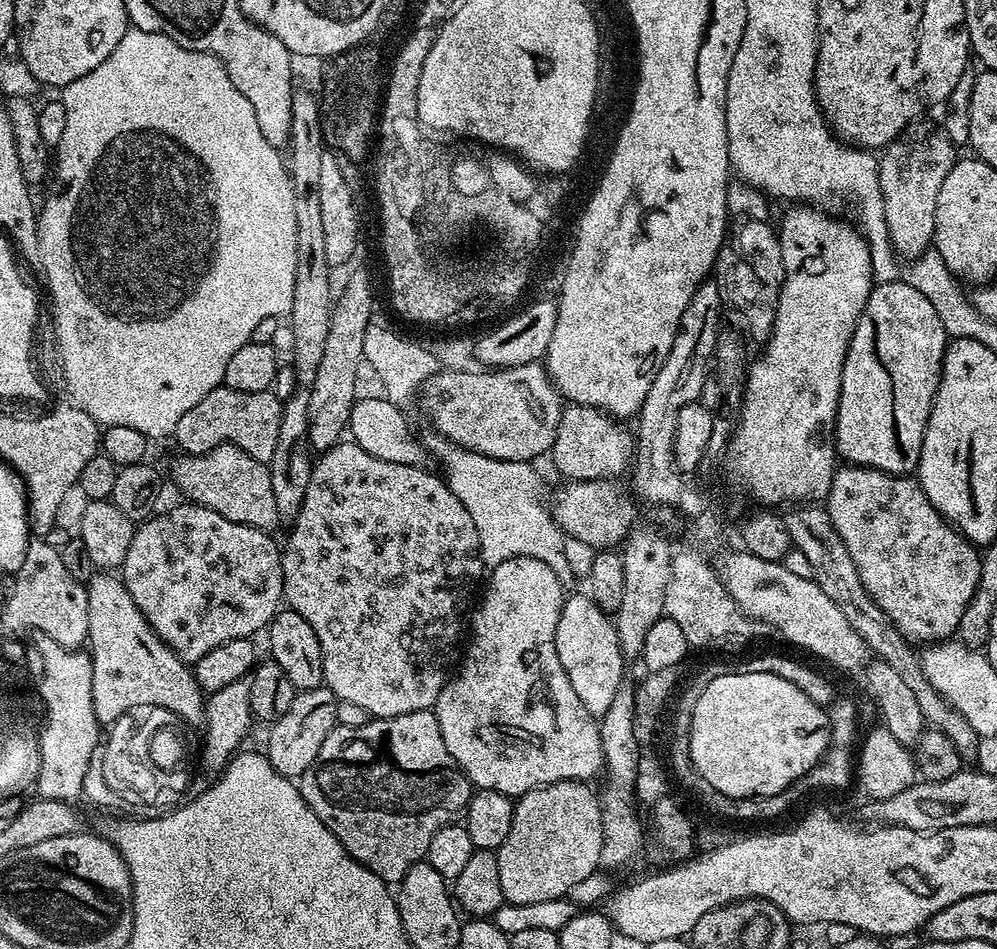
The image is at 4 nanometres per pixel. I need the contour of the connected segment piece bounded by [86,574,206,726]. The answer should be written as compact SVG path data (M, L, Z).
M93 575L86 584L87 643L92 644L92 705L97 722L102 726L115 725L139 704L169 708L184 720L203 721L206 696L193 669L183 664L148 625L148 620L130 598L123 579L111 580L108 576L111 575Z

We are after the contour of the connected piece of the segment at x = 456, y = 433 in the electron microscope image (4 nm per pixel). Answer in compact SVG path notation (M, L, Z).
M540 362L518 364L511 370L473 370L466 374L447 373L448 380L448 396L444 396L441 400L436 400L432 404L432 424L441 432L445 441L451 442L457 448L468 448L471 452L480 452L484 456L489 456L495 460L522 460L525 462L536 462L539 456L547 457L552 451L555 444L556 431L559 428L559 422L562 416L533 416L530 406L532 406L532 398L538 400L538 408L546 406L546 408L562 408L562 397L556 390L555 384L548 378L545 365Z

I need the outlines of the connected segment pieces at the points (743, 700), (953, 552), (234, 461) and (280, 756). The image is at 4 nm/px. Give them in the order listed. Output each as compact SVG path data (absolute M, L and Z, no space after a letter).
M730 670L726 675L715 677L708 686L702 698L698 700L692 716L692 726L690 735L687 737L686 744L692 753L690 759L697 772L709 783L714 790L721 791L722 794L732 796L735 799L750 799L752 797L778 795L782 791L793 787L799 776L807 777L820 763L825 752L828 751L828 713L819 704L815 704L802 692L794 686L793 682L788 682L786 678L778 677L774 673L746 673L743 670Z
M840 466L832 476L832 485L828 488L828 520L832 523L832 528L836 531L835 539L840 542L853 559L857 568L858 578L865 588L873 603L880 608L882 614L886 616L893 629L896 629L904 636L909 645L929 646L939 641L946 641L953 635L952 632L960 624L960 619L964 616L964 611L968 608L968 603L976 596L975 587L978 586L979 566L981 553L977 545L971 544L967 536L961 534L953 525L949 524L940 511L930 502L928 493L920 487L919 479L909 478L907 475L892 476L889 472L879 472L877 468L866 468L863 466Z
M223 444L206 454L198 454L197 456L180 454L177 457L177 460L172 464L172 480L176 483L177 490L184 495L185 501L214 510L230 522L238 522L251 528L272 530L276 520L281 519L278 502L274 502L274 486L270 486L268 465L259 464L254 458L250 458L250 454L246 454L238 446Z
M326 686L311 688L305 692L297 691L294 702L290 702L290 710L282 714L282 718L271 721L268 732L268 749L266 755L270 766L278 774L289 778L298 778L318 758L318 750L322 750L322 742L337 728L336 695Z

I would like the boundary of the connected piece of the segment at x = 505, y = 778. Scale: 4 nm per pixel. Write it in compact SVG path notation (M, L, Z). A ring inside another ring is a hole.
M519 556L510 558L506 562L495 565L487 577L488 585L484 588L484 597L480 600L480 609L472 616L472 641L468 644L468 653L464 656L464 665L460 668L460 673L456 677L449 679L444 688L436 698L434 711L438 718L440 727L440 737L444 743L444 749L456 760L456 767L461 768L468 779L472 781L477 789L489 788L490 790L501 792L513 798L519 798L531 788L540 788L544 784L558 782L559 780L578 780L581 782L592 782L596 775L601 775L604 768L604 754L600 745L600 725L594 719L593 713L589 709L580 707L575 699L560 700L551 708L544 701L544 695L548 692L548 680L544 675L548 672L548 664L555 665L556 659L556 627L560 617L560 607L563 606L565 597L560 588L562 582L546 562L538 562L538 558L529 556Z

